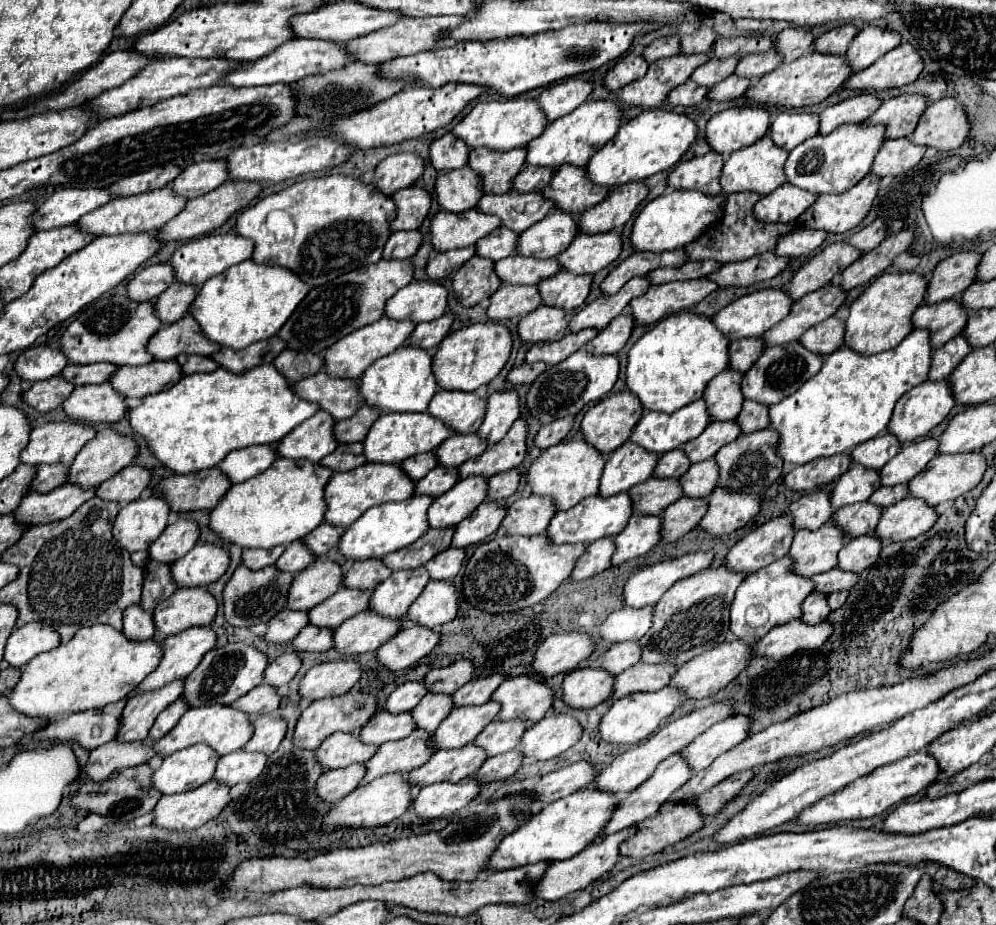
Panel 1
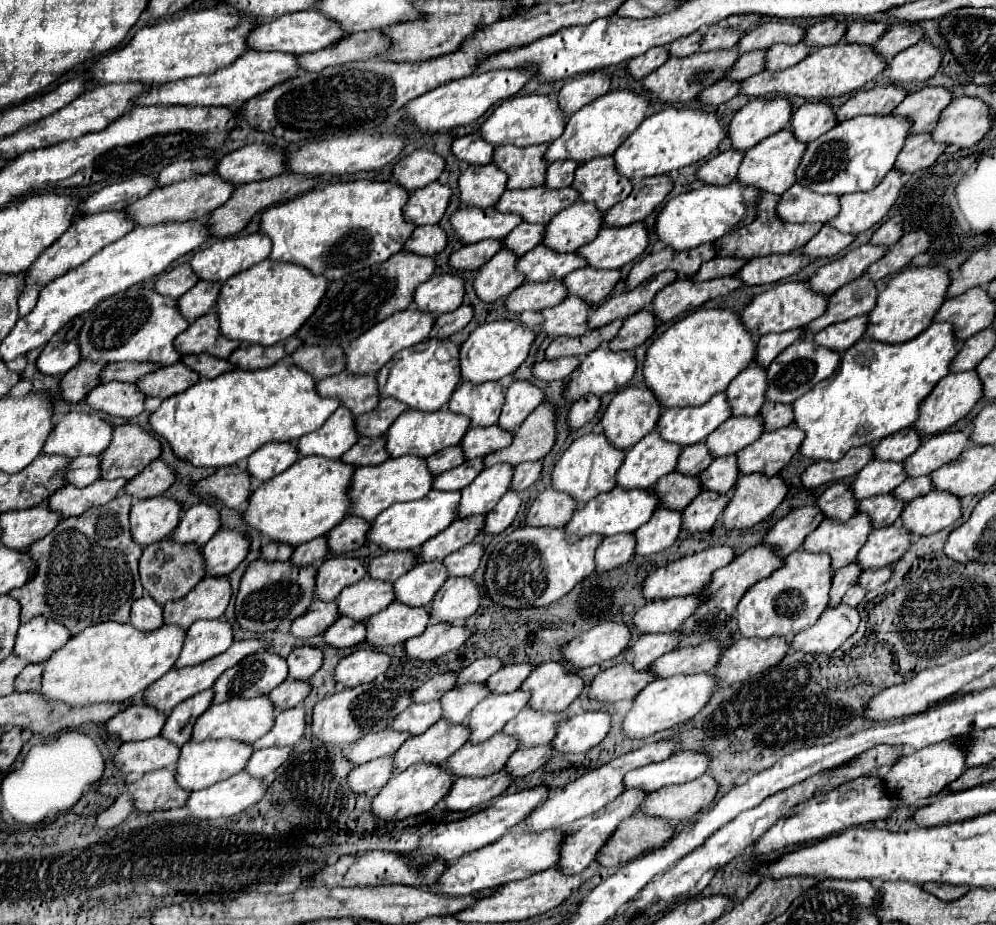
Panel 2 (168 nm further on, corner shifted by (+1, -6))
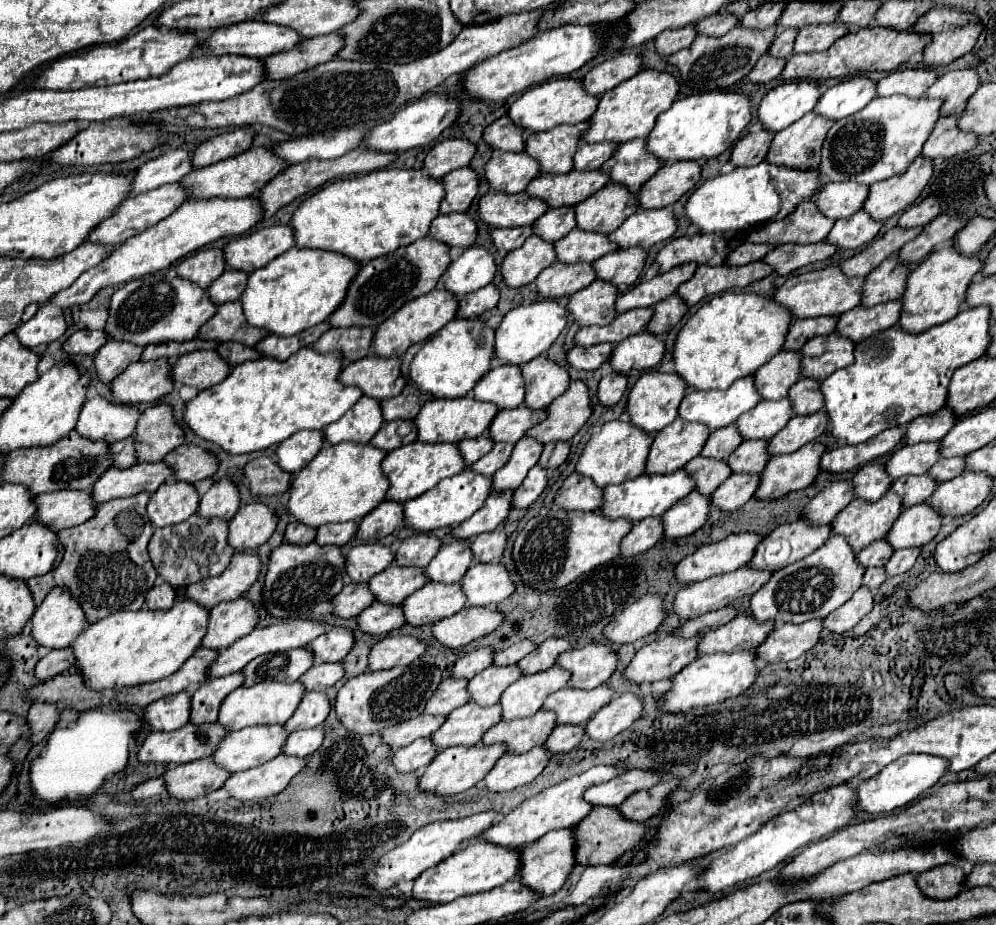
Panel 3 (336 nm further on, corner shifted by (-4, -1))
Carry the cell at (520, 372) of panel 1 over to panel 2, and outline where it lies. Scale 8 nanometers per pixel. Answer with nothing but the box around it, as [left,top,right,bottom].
[533,357,579,381]

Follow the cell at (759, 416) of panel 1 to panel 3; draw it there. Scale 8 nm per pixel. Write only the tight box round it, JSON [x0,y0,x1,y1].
[788,380,824,416]

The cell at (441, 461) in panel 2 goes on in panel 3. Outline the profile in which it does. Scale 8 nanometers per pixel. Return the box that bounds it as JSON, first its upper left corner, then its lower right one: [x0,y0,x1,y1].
[458,434,494,466]

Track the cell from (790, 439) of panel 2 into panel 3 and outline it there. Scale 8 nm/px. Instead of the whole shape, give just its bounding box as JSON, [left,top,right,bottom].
[768,410,828,454]

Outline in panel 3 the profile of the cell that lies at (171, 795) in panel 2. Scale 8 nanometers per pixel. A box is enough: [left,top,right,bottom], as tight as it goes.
[162,758,230,800]

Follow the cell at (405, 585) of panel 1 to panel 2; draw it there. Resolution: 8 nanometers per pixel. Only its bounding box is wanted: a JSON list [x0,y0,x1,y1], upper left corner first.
[393,561,447,605]

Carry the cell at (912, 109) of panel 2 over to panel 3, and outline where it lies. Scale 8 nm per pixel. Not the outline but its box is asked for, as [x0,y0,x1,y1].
[926,70,980,116]

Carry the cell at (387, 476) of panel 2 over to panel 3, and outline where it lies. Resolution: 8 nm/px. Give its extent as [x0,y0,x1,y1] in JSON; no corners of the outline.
[382,442,464,502]

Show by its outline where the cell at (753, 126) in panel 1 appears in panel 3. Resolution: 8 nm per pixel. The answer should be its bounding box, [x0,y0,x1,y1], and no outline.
[758,80,820,134]

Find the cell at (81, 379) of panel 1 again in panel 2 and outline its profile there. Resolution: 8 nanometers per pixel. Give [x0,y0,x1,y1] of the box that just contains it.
[101,361,161,381]

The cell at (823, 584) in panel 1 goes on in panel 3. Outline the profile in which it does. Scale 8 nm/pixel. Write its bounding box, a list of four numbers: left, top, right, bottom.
[884,548,920,578]

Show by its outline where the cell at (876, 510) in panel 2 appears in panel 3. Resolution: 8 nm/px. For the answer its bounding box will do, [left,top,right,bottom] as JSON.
[890,474,936,508]

